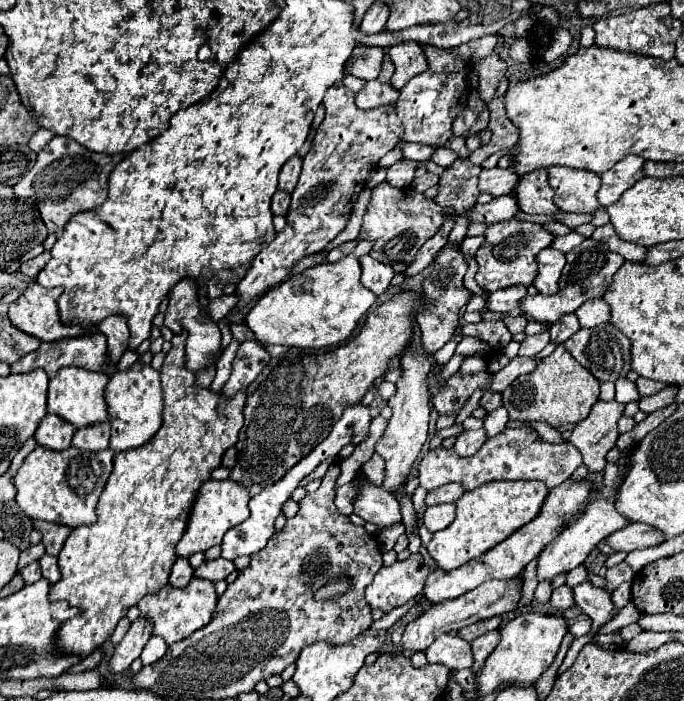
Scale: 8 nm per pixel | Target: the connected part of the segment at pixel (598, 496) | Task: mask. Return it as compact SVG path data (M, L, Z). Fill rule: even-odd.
M608 462L604 468L604 482L598 488L598 492L592 496L592 502L588 502L586 510L574 520L570 522L570 526L564 528L564 532L560 536L556 536L538 556L538 568L536 568L536 578L538 582L546 582L552 580L558 574L566 574L570 570L574 570L576 566L580 566L584 562L584 558L590 554L590 550L602 542L608 534L624 528L628 524L628 520L624 516L620 516L614 508L614 500L616 500L616 484L618 484L618 468L614 462Z

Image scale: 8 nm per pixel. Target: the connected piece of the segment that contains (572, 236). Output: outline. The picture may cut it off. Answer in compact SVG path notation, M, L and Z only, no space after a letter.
M572 230L572 232L566 234L566 236L556 236L556 240L552 242L552 246L558 248L560 252L568 252L568 250L572 250L574 246L578 246L582 240L586 240L586 236L582 236L582 234L578 234L576 230Z

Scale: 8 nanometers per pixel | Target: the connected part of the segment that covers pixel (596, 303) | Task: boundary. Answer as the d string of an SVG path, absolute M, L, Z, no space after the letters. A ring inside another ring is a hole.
M594 298L594 300L584 302L576 310L576 316L582 328L596 328L598 324L604 324L610 320L610 308L602 298Z

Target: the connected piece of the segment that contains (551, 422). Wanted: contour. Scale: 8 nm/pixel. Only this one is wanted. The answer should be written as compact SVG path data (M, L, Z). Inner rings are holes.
M558 346L536 366L534 372L516 378L516 382L502 392L502 398L510 420L536 420L546 422L552 428L560 428L564 424L582 422L590 414L592 404L598 400L598 392L600 382L584 366L580 366L564 346Z

